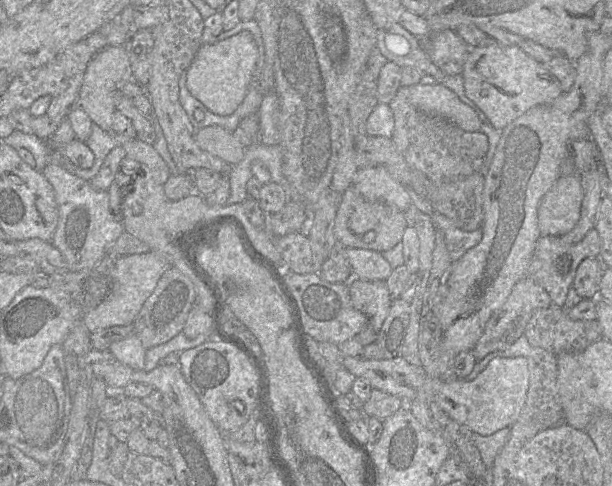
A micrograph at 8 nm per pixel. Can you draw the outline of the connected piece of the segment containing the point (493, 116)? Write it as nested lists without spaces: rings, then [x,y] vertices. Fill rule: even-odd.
[[[492,44],[471,48],[463,66],[465,93],[487,116],[490,124],[502,131],[530,109],[554,102],[563,92],[559,81],[540,63],[517,46]]]

